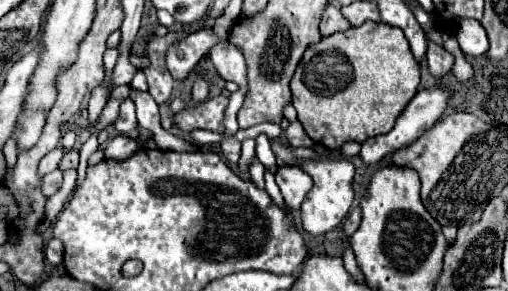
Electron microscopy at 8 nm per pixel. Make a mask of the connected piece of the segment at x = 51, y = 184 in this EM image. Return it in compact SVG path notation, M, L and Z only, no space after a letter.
M53 170L51 174L47 174L47 176L43 178L43 184L41 184L41 190L43 190L43 194L45 194L45 196L51 196L51 194L55 194L55 192L61 188L61 180L63 180L63 176L61 176L61 170Z

